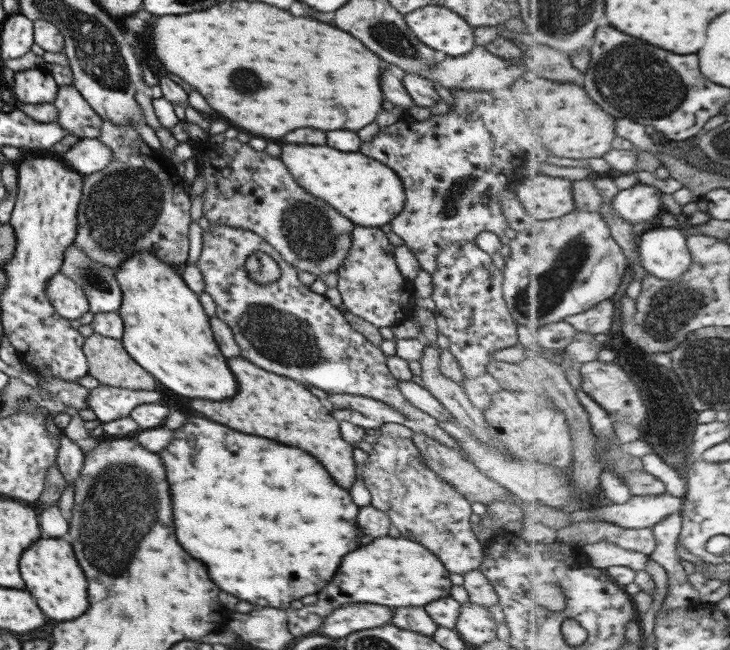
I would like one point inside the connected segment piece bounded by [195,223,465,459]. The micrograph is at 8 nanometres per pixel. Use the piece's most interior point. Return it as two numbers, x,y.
283,327

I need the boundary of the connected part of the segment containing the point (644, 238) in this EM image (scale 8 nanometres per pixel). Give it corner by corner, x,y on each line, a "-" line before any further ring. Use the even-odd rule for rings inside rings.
654,227
640,237
640,260
655,277
679,280
692,265
688,239
675,227

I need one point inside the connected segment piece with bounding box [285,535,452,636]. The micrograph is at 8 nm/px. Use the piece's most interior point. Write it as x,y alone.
390,571

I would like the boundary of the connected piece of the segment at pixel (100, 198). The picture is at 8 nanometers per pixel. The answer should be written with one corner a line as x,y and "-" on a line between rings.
101,120
97,139
111,149
112,161
93,176
83,175
73,243
89,259
113,270
132,254
143,251
153,252
168,265
185,263
190,200
174,174
174,166
149,148
132,126

